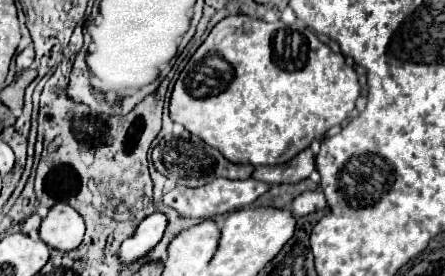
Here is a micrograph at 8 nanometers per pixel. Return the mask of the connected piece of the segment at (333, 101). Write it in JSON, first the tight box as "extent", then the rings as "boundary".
{"extent":[169,16,361,166],"boundary":[[[227,16],[223,18],[207,36],[207,40],[197,48],[197,52],[191,56],[191,60],[187,62],[185,70],[179,74],[179,80],[175,82],[173,88],[173,96],[171,96],[171,104],[169,104],[169,112],[171,112],[171,120],[183,124],[191,134],[199,136],[203,142],[207,142],[209,146],[217,148],[229,162],[235,164],[251,164],[251,166],[261,166],[261,164],[283,164],[291,158],[295,158],[301,150],[309,148],[309,144],[315,138],[323,138],[325,132],[337,124],[343,124],[349,116],[349,112],[355,108],[355,100],[361,96],[361,86],[357,82],[357,74],[353,70],[353,66],[345,64],[343,54],[335,54],[331,52],[329,46],[325,46],[307,26],[295,22],[295,24],[285,24],[281,20],[277,22],[263,22],[263,20],[255,20],[251,16]]]}

